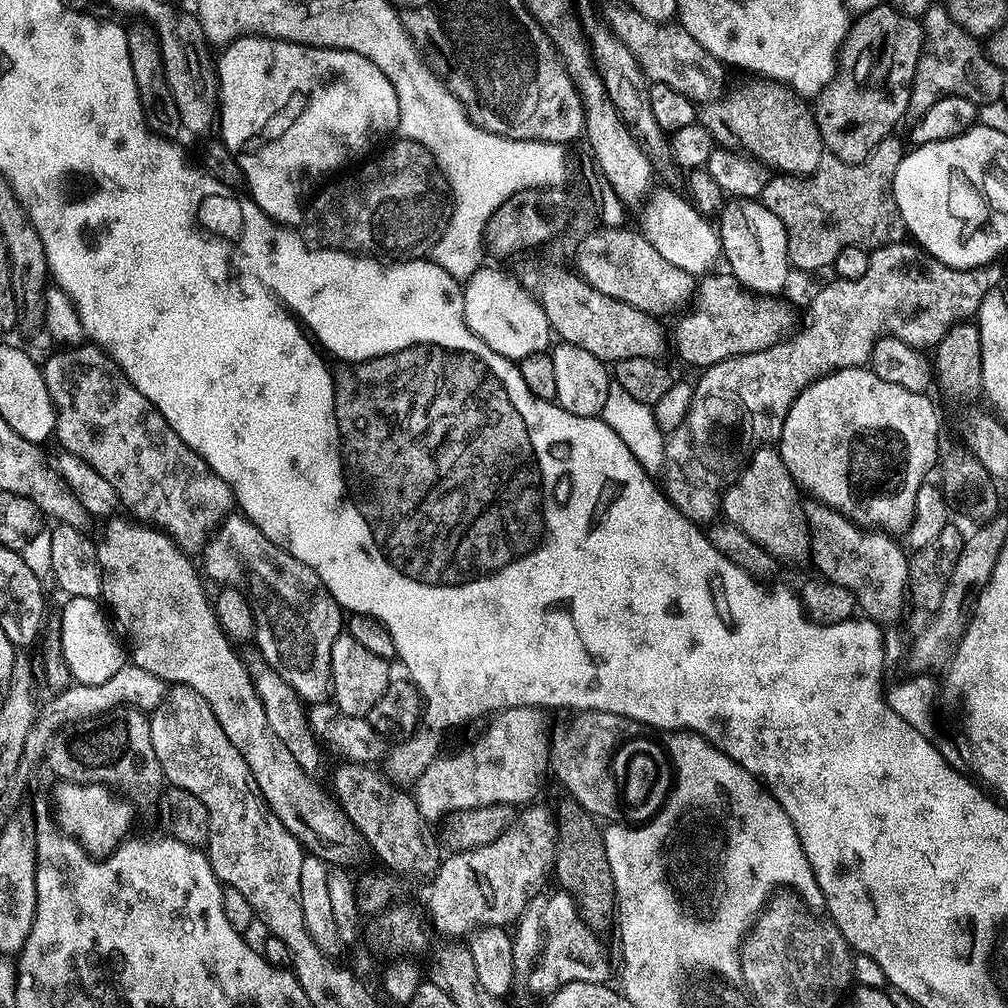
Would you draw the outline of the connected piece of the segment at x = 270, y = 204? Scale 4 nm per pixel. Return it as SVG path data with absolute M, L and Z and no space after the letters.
M240 36L221 52L224 53L220 64L218 60L219 139L241 166L247 195L277 224L303 225L306 198L314 192L312 183L327 172L363 161L364 152L373 151L372 144L399 129L398 94L394 94L390 78L362 54L272 40L269 36Z

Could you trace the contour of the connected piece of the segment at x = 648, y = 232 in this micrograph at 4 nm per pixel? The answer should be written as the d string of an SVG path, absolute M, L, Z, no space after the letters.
M667 186L659 187L653 187L647 193L639 209L641 210L639 231L644 233L650 246L654 246L654 250L658 250L662 258L666 258L666 262L678 266L678 270L686 270L692 276L699 277L711 269L708 267L716 259L718 261L721 259L719 231L702 215L699 207L691 199L685 198L679 191Z

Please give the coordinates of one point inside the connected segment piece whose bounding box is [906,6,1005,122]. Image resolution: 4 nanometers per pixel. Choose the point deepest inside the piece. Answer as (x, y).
(954, 63)

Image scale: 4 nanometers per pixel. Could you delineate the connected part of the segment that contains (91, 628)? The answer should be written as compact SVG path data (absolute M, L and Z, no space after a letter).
M70 596L63 602L65 604L60 612L58 627L62 654L65 655L73 681L78 684L101 684L106 682L106 678L114 678L114 674L118 674L118 670L122 670L126 663L126 648L121 637L114 631L101 601Z

